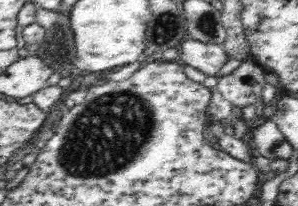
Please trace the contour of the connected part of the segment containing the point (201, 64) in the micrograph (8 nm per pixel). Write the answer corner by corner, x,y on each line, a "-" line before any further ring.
185,38
180,44
178,61
201,70
207,76
213,76
221,70
229,58
225,49
219,44
207,44
199,40

